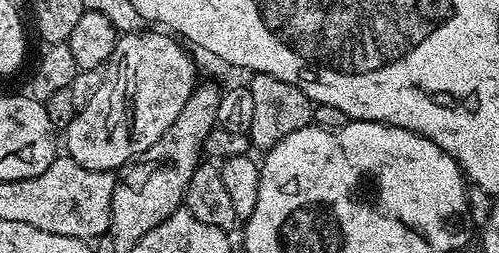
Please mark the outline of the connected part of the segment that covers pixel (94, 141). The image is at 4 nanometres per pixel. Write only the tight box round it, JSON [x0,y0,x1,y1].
[65,31,197,173]

